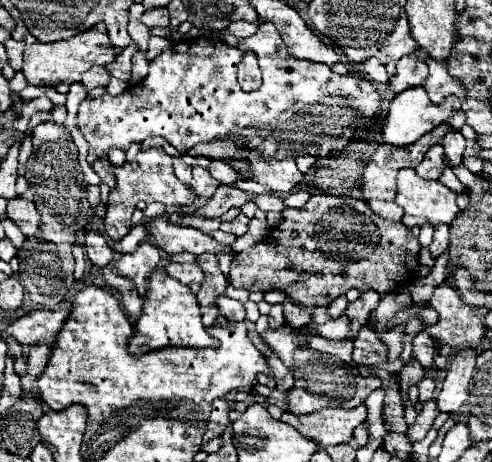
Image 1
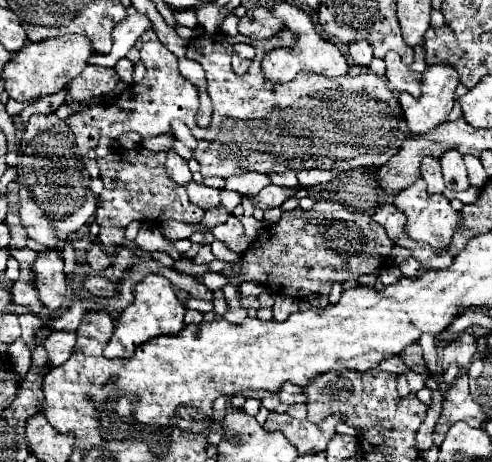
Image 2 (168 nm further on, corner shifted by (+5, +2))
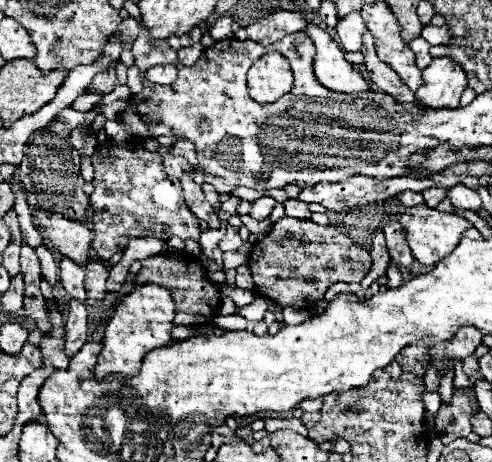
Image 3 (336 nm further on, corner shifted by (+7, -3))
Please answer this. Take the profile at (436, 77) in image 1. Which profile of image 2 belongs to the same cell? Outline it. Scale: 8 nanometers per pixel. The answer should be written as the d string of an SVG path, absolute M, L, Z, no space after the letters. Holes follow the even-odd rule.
M390 51L384 57L386 63L386 77L392 83L396 91L408 91L412 97L420 97L420 85L422 85L422 75L414 73L408 65L400 61L400 55Z

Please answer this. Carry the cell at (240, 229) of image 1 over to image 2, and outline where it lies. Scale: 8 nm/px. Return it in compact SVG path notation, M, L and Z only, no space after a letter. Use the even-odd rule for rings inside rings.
M230 215L226 223L216 225L216 227L212 229L212 233L214 233L214 237L216 237L218 241L226 243L232 251L238 251L238 253L244 253L244 251L248 249L248 245L250 245L248 239L246 239L246 235L244 235L242 223L240 223L234 215Z

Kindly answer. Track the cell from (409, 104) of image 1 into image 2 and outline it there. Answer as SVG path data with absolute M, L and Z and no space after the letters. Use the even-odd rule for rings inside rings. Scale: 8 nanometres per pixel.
M450 65L428 67L422 79L420 101L408 93L398 95L410 137L428 133L446 121L454 105L454 91L458 87L458 75Z

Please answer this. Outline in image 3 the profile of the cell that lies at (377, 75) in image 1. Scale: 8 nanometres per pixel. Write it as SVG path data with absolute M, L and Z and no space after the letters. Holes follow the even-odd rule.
M350 12L348 16L340 18L336 32L340 38L340 44L346 52L360 52L362 50L362 32L366 30L366 24L362 22L358 12Z

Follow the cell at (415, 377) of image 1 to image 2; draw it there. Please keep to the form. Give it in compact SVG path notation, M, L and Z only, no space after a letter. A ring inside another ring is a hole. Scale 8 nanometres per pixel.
M412 343L410 347L406 347L406 351L400 355L400 359L406 363L406 367L414 373L424 373L424 359L422 359L422 347L418 343Z

